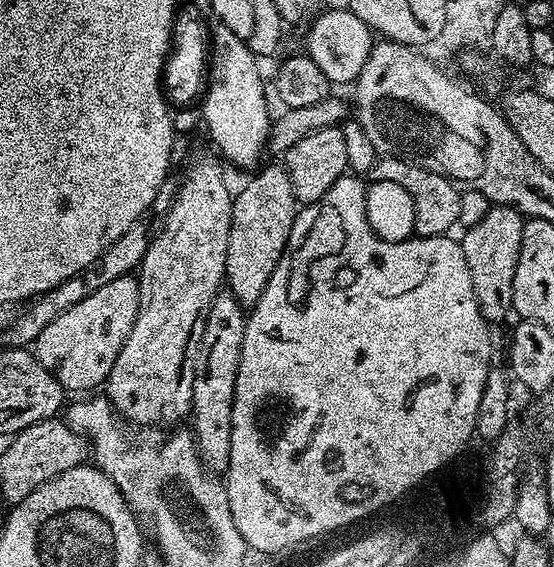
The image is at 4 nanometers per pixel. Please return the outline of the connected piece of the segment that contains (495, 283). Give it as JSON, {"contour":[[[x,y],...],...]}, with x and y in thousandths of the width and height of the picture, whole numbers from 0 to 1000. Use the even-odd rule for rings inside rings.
{"contour":[[[892,360],[879,370],[879,377],[857,399],[838,404],[829,429],[836,441],[836,455],[843,455],[843,476],[850,476],[850,497],[857,504],[857,526],[865,533],[865,547],[884,568],[904,564],[912,556],[921,556],[926,541],[926,492],[930,490],[930,469],[937,462],[937,441],[944,427],[944,406],[949,383],[931,374],[913,360]]]}

